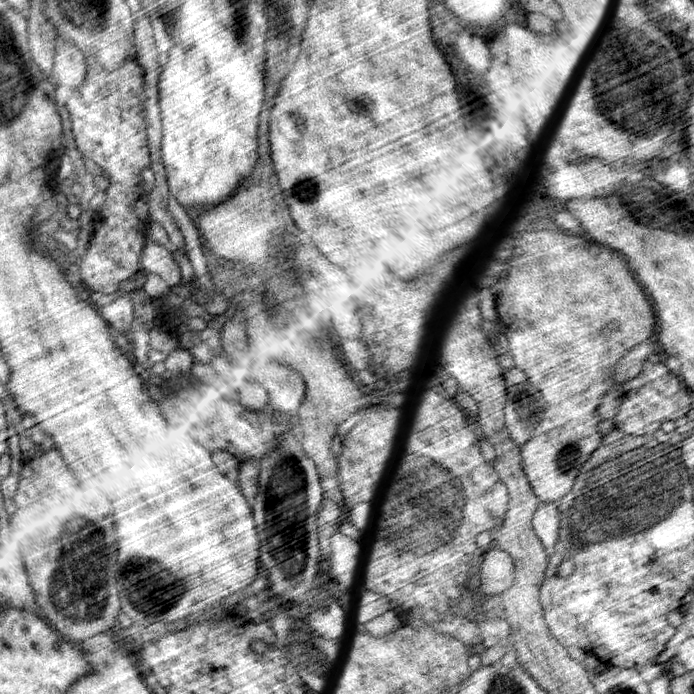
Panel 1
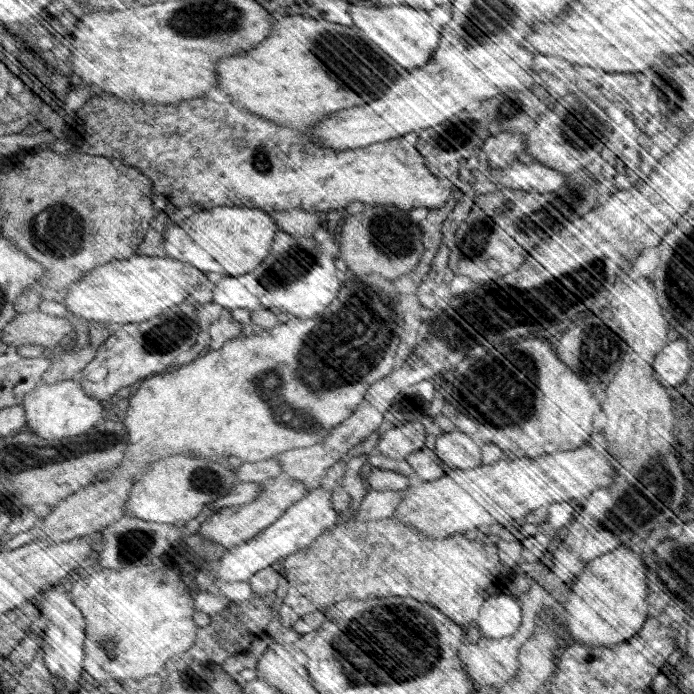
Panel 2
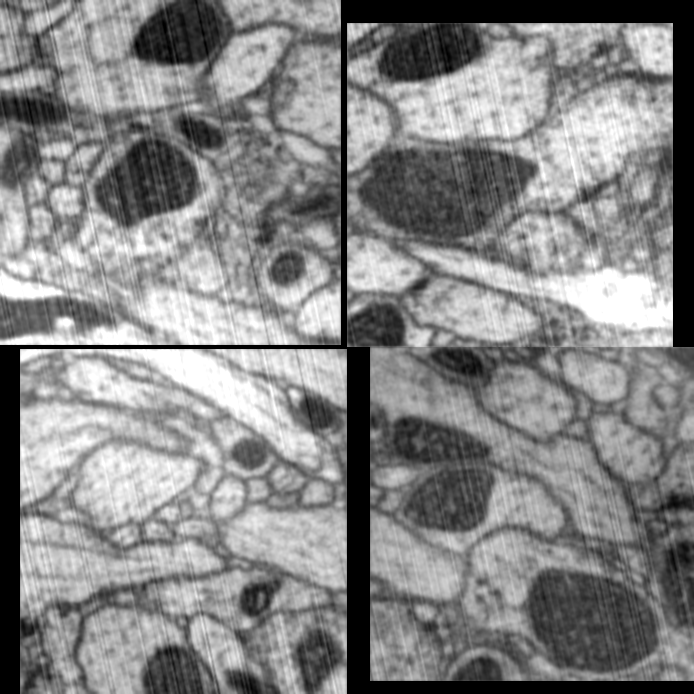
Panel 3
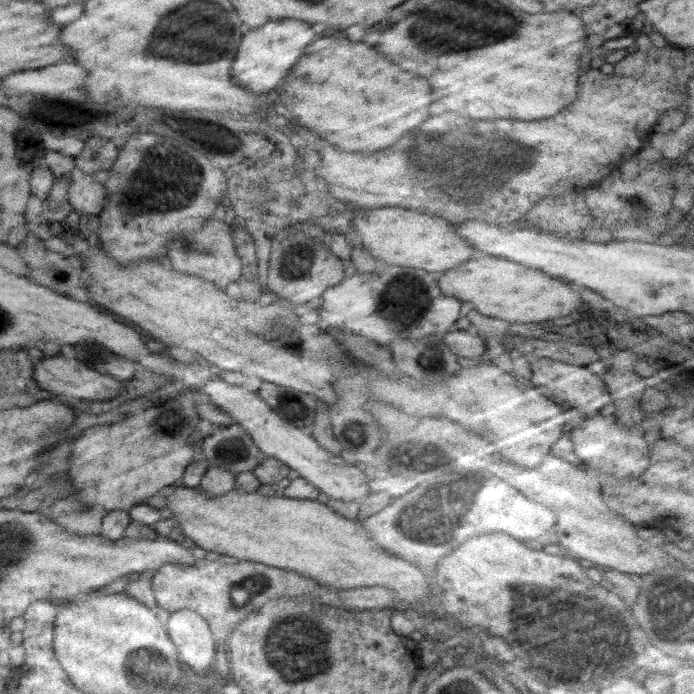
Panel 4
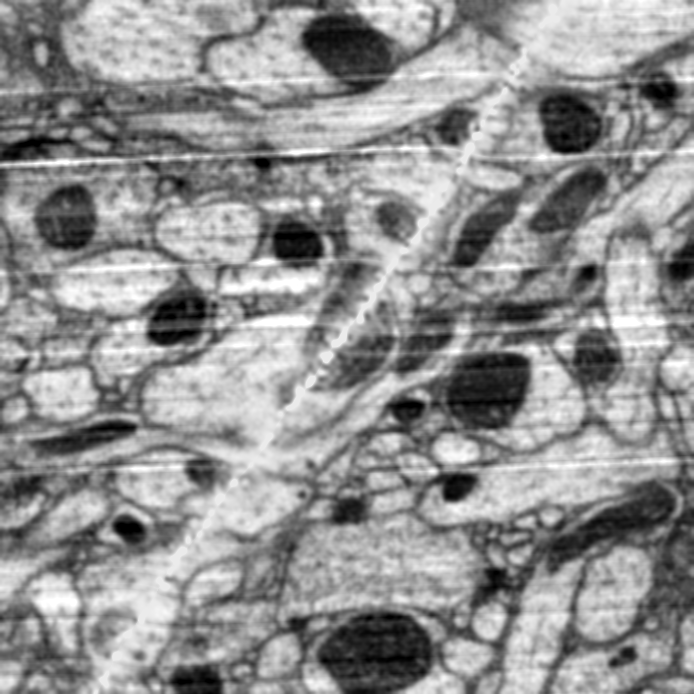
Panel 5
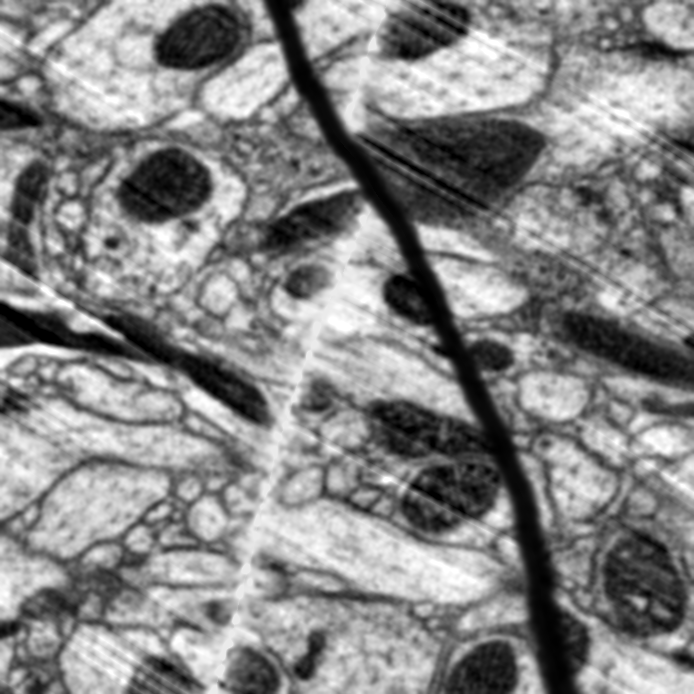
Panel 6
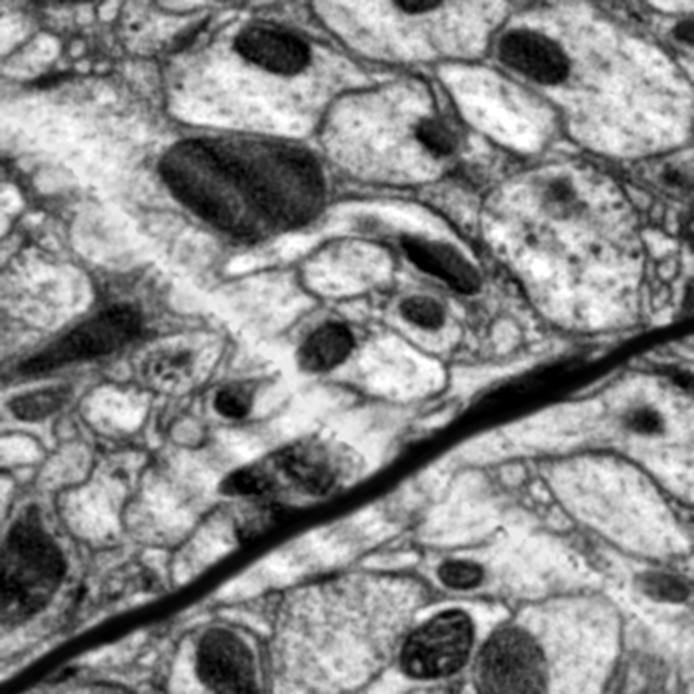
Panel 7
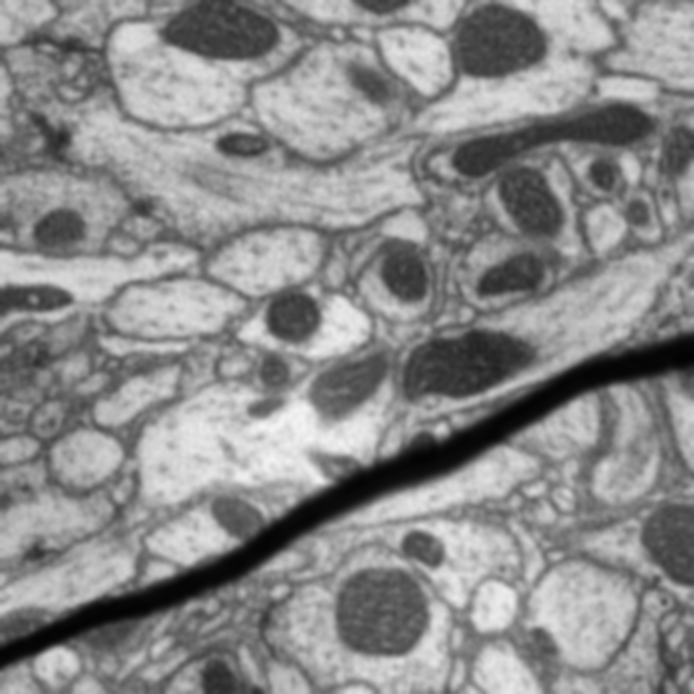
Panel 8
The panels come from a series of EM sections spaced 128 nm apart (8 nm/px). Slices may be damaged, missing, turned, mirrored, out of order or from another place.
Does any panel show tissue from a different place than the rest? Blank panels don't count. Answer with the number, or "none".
1

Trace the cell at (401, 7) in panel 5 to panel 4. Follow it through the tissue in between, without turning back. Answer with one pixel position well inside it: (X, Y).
(264, 55)

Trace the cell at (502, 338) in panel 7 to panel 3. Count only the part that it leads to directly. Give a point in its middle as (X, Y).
(201, 270)

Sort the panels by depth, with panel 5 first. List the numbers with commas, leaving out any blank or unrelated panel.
5, 2, 8, 4, 3, 6, 7

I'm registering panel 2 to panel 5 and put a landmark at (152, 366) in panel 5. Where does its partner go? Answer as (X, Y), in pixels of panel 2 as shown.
(147, 374)

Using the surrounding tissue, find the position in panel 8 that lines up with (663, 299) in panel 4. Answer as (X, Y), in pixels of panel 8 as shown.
(34, 308)

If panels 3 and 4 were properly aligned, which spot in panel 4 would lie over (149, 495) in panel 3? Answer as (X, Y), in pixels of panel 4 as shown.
(129, 493)

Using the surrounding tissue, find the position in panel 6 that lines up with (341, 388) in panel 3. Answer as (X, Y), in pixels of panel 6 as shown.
(339, 369)

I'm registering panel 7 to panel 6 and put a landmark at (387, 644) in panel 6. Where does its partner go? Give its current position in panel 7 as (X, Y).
(302, 628)

